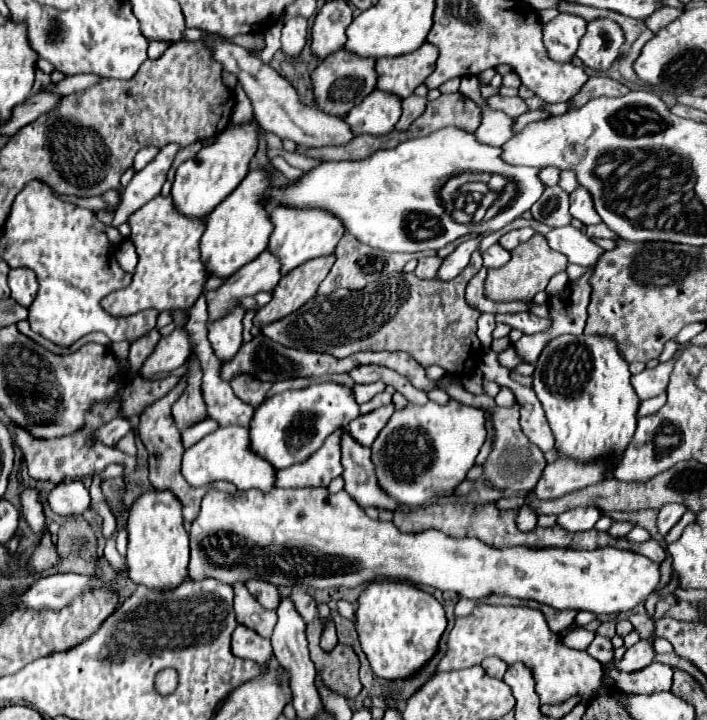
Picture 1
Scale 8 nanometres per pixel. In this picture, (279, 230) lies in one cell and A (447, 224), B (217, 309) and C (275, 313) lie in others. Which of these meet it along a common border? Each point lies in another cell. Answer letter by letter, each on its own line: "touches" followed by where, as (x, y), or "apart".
A: touches (316, 209)
B: touches (277, 258)
C: touches (306, 261)

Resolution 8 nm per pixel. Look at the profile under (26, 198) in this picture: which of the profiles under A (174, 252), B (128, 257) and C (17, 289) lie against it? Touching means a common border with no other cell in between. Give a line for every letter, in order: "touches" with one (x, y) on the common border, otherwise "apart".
A: touches (130, 314)
B: touches (117, 259)
C: touches (35, 280)

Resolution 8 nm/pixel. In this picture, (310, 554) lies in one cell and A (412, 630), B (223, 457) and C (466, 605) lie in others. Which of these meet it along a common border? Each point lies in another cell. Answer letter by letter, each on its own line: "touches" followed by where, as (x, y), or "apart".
A: touches (397, 580)
B: touches (256, 488)
C: touches (469, 597)

